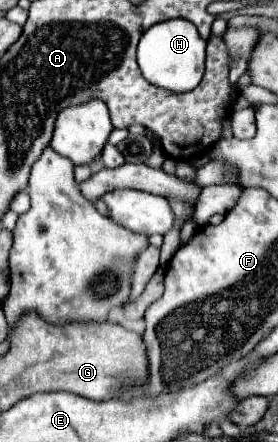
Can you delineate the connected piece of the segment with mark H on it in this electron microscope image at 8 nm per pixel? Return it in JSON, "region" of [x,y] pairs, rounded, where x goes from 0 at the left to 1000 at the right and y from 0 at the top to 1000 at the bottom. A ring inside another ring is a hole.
{"region":[[[622,41],[579,54],[543,59],[500,90],[493,140],[529,186],[550,195],[615,204],[615,208],[680,208],[694,204],[737,163],[737,104],[709,63],[680,45]]]}

